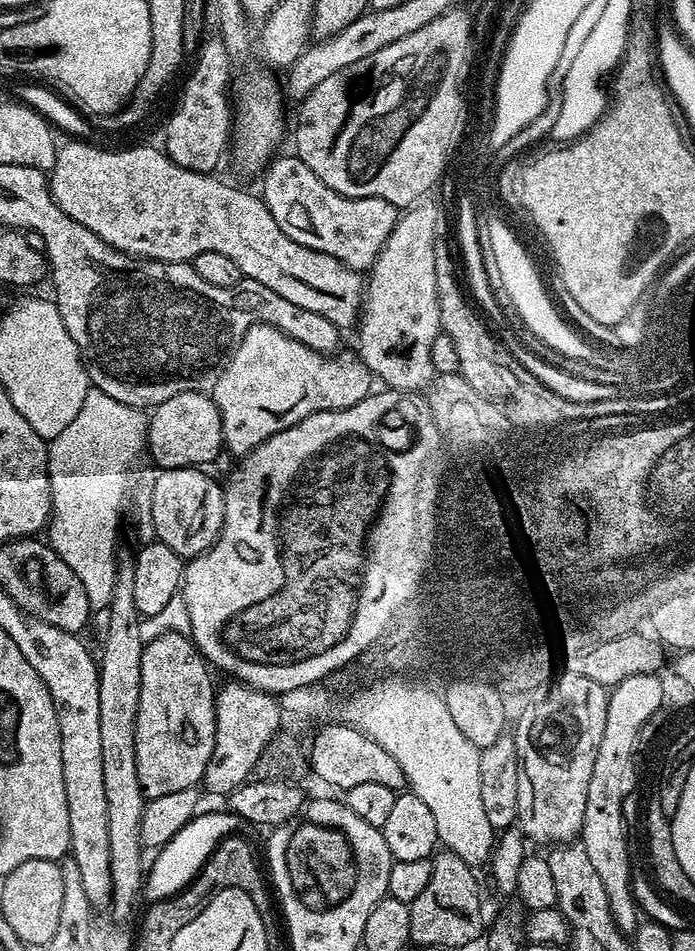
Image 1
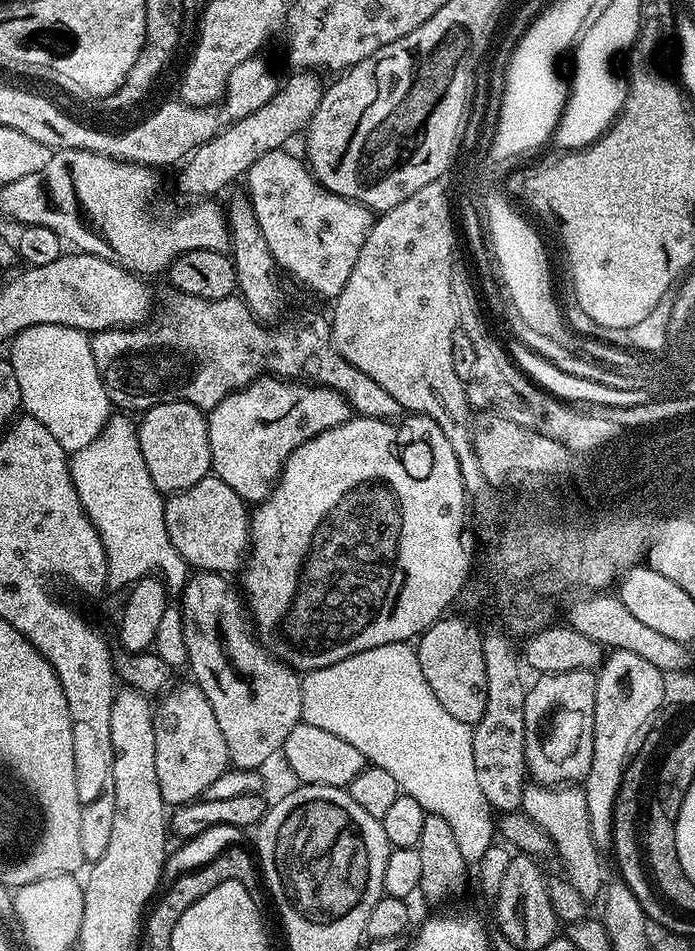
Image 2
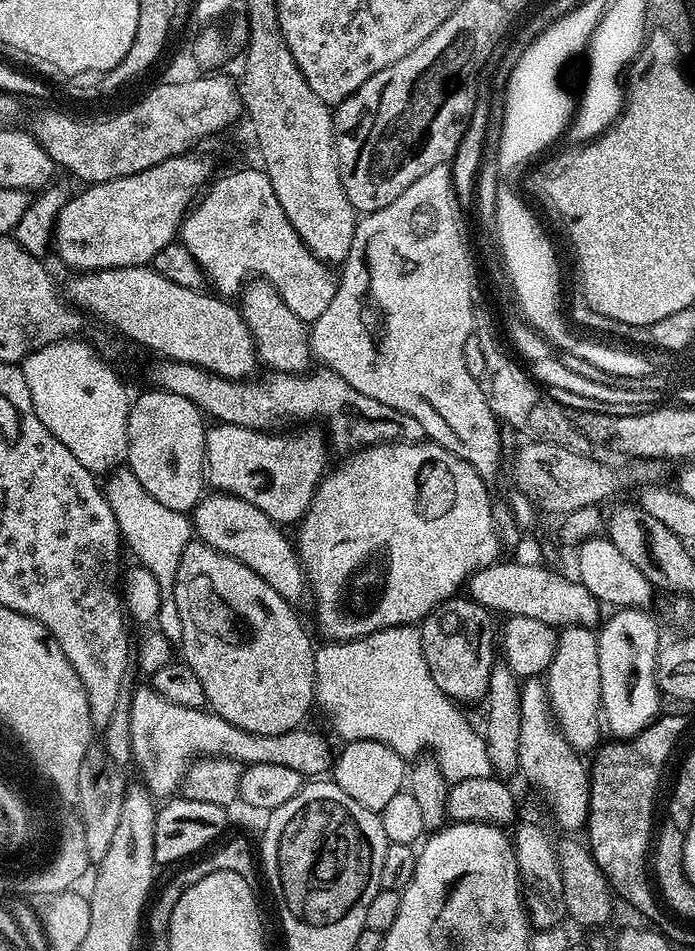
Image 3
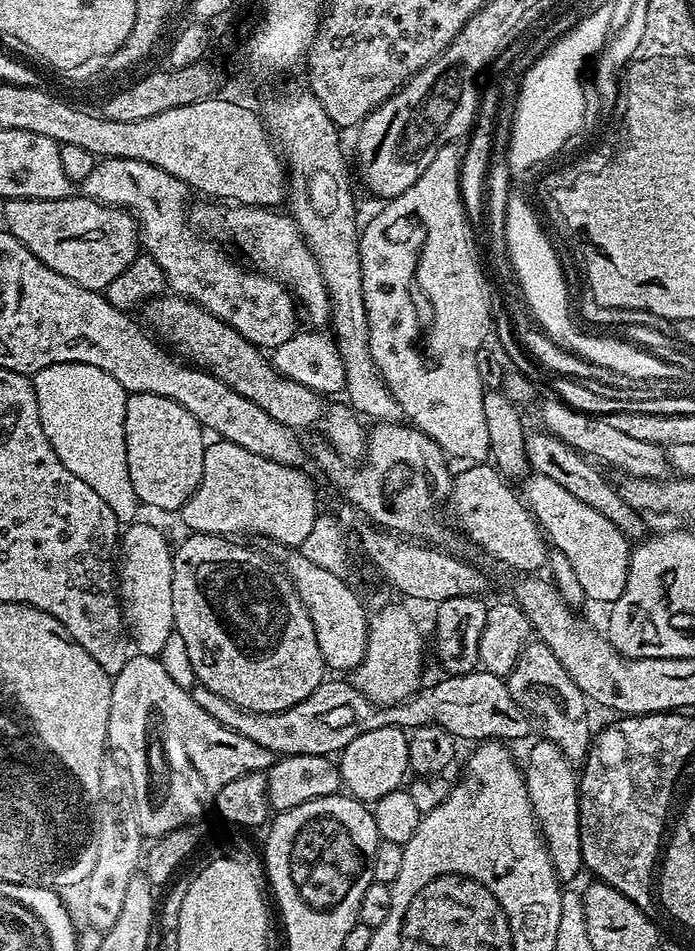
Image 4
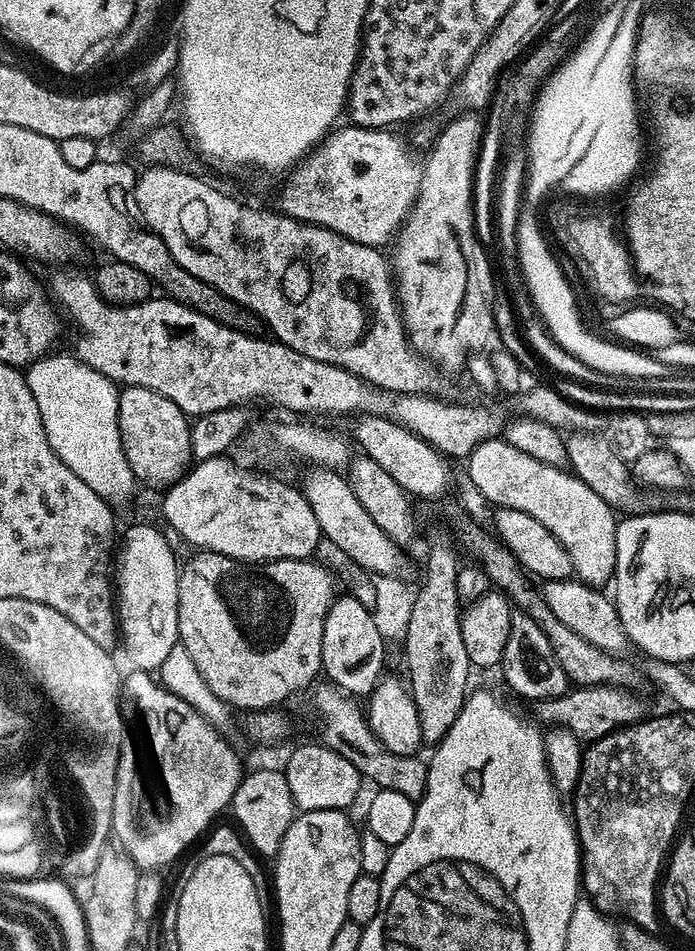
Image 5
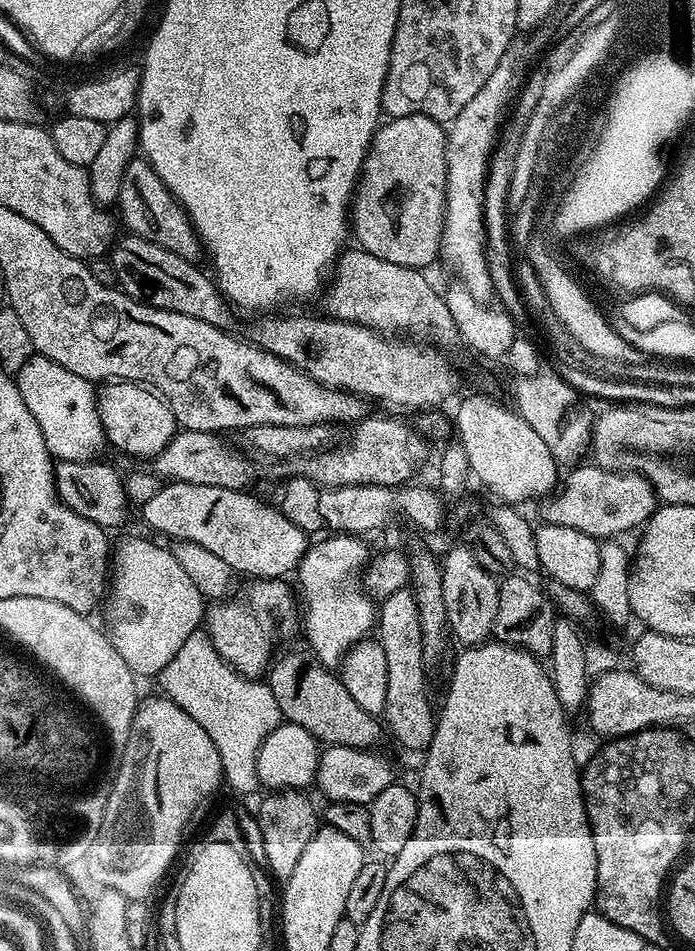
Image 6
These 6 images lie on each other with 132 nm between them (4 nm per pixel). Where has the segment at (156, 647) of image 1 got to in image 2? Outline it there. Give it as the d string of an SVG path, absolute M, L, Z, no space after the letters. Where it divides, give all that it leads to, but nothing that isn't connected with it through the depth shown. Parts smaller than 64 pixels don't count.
M195 682L177 683L159 697L154 708L154 767L158 769L158 790L162 790L165 805L179 806L190 804L203 797L206 789L230 767L226 738L222 738L222 730L218 727L218 718L214 718L214 710L210 710L210 702L206 694Z

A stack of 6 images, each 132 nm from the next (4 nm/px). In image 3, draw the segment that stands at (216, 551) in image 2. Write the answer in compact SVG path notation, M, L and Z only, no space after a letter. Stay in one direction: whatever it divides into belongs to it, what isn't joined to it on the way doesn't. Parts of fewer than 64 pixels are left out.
M209 491L201 496L196 507L190 513L195 535L203 542L214 546L222 554L230 554L230 558L238 558L258 578L274 586L282 598L292 605L299 605L303 596L309 595L308 578L304 575L304 565L300 563L300 554L296 551L293 541L283 536L281 525L272 520L258 506L246 502L242 498L230 495L229 492Z

